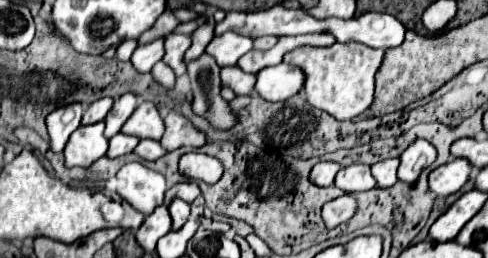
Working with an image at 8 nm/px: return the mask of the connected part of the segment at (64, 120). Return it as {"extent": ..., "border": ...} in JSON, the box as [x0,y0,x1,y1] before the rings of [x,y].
{"extent":[46,103,84,153],"border":[[[72,103],[72,105],[64,105],[56,111],[52,111],[46,117],[46,125],[48,125],[48,133],[50,133],[50,147],[54,153],[64,151],[64,145],[68,143],[70,135],[80,127],[82,113],[84,113],[82,105]]]}

